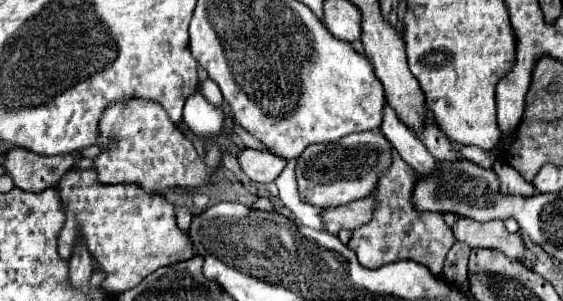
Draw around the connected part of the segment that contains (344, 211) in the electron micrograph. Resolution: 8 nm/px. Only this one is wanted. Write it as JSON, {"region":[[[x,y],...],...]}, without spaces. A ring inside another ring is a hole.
{"region":[[[361,198],[355,202],[347,202],[337,208],[327,208],[323,210],[321,218],[325,224],[325,230],[329,234],[339,234],[339,230],[355,230],[363,226],[367,220],[371,220],[371,210],[373,210],[373,198]]]}

